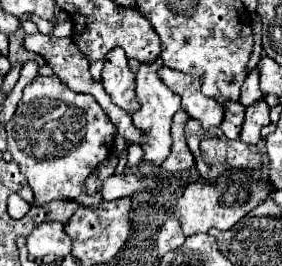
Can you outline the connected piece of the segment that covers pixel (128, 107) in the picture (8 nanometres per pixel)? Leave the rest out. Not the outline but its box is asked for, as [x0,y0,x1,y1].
[102,47,138,113]

